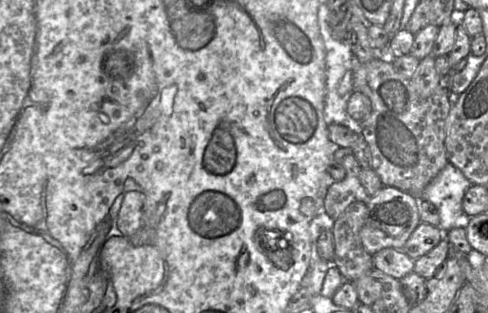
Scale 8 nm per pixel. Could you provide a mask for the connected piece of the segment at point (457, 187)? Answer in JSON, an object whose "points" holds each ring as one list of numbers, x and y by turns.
{"points":[[448,163,416,197,435,205,440,216,438,227,443,232,454,227,465,229,469,216,463,212,462,201,471,185,457,167]]}

